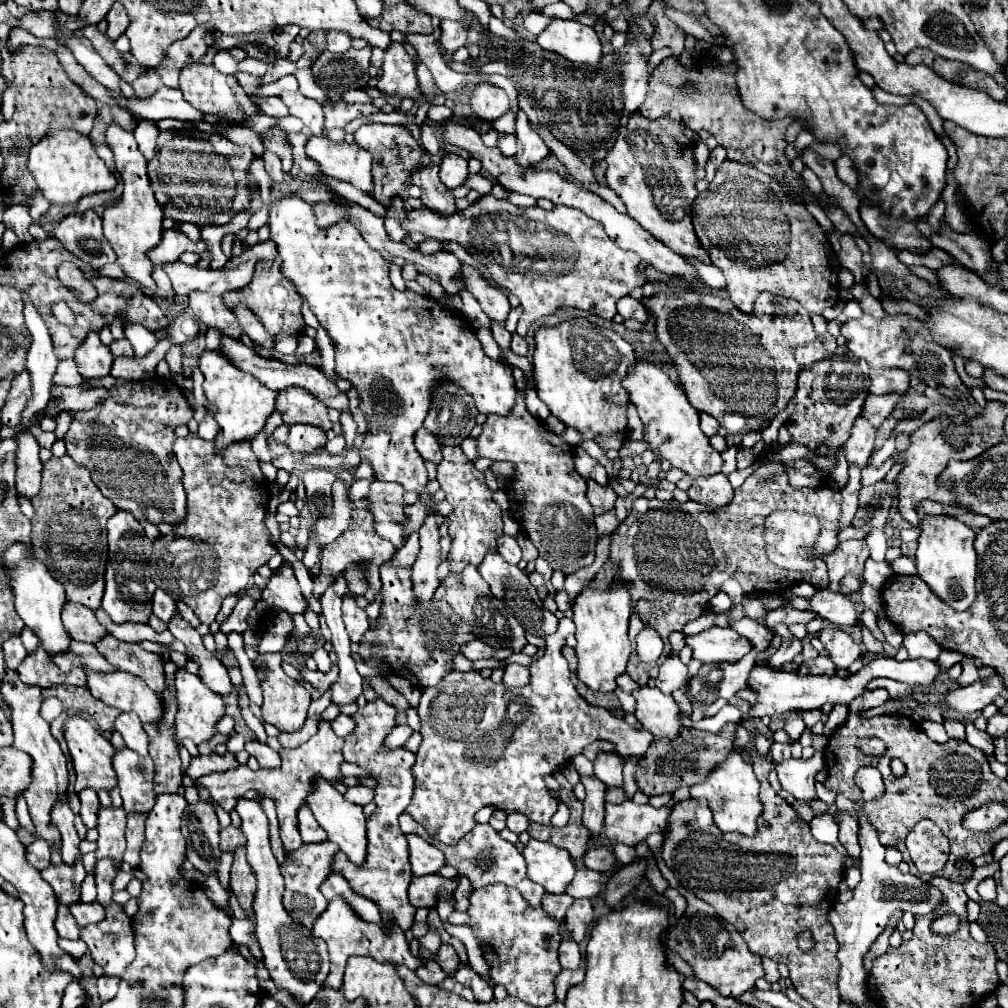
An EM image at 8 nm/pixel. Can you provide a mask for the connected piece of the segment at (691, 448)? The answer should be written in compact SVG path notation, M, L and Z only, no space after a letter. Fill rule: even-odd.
M637 359L633 373L623 379L623 387L629 391L631 401L645 425L645 441L661 451L661 455L677 469L691 477L709 477L721 471L723 459L709 445L709 437L699 427L699 411L687 401L683 389L679 389L669 375L655 363Z

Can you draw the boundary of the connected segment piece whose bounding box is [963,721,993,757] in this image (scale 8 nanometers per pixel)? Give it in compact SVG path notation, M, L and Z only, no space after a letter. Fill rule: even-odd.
M963 721L963 725L967 727L967 741L969 741L973 747L979 747L985 755L993 757L993 743L991 743L989 735L987 735L985 731L977 731L971 721Z

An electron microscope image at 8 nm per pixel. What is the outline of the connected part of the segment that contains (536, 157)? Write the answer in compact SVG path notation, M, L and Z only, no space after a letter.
M523 111L517 113L517 153L515 161L521 169L539 165L549 155L543 139L529 127L529 119Z

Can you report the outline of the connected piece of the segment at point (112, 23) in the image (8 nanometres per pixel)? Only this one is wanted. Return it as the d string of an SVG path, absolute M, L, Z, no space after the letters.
M115 3L111 7L111 11L107 13L107 23L109 23L107 37L113 39L113 41L117 41L119 35L123 35L125 29L127 29L127 25L129 25L129 17L127 17L127 13L125 13L125 9L123 9L121 3Z

